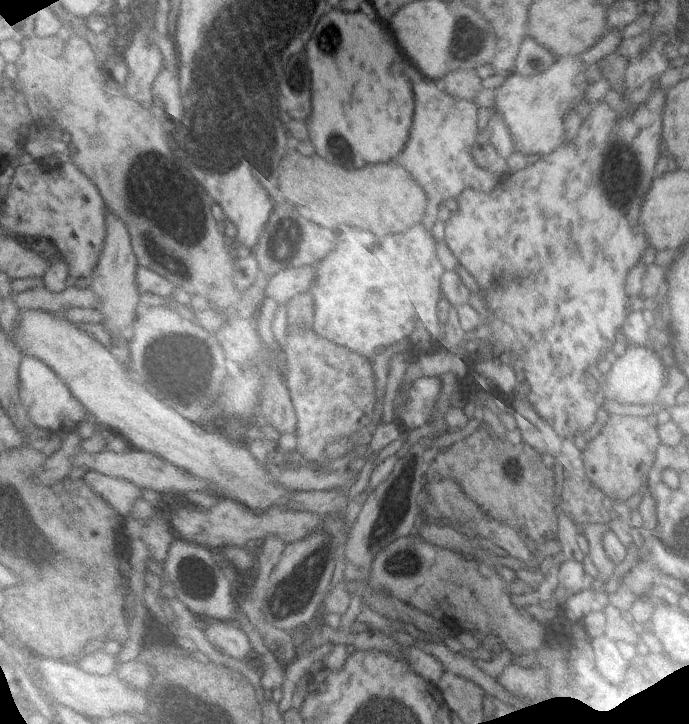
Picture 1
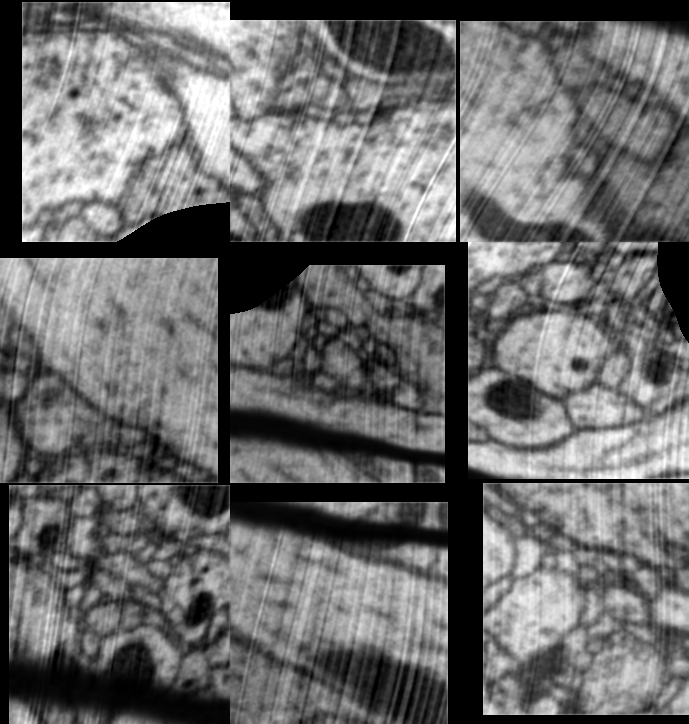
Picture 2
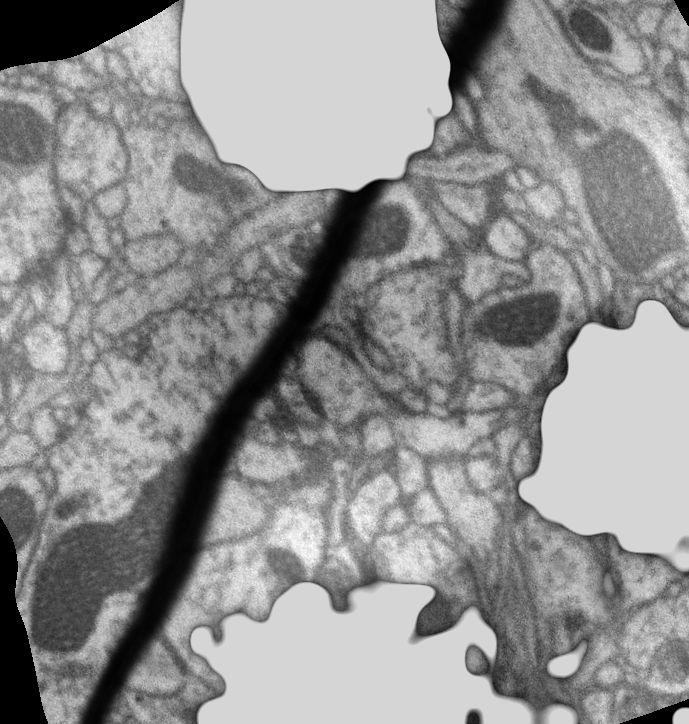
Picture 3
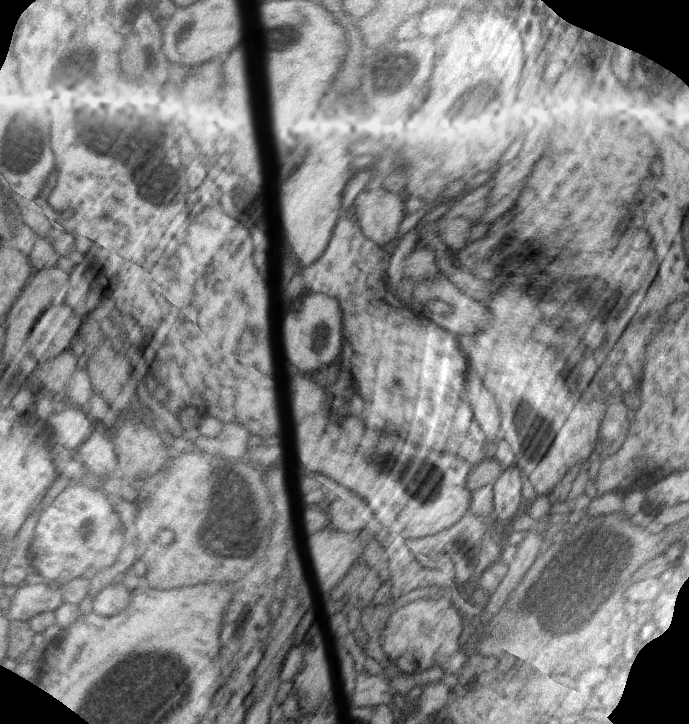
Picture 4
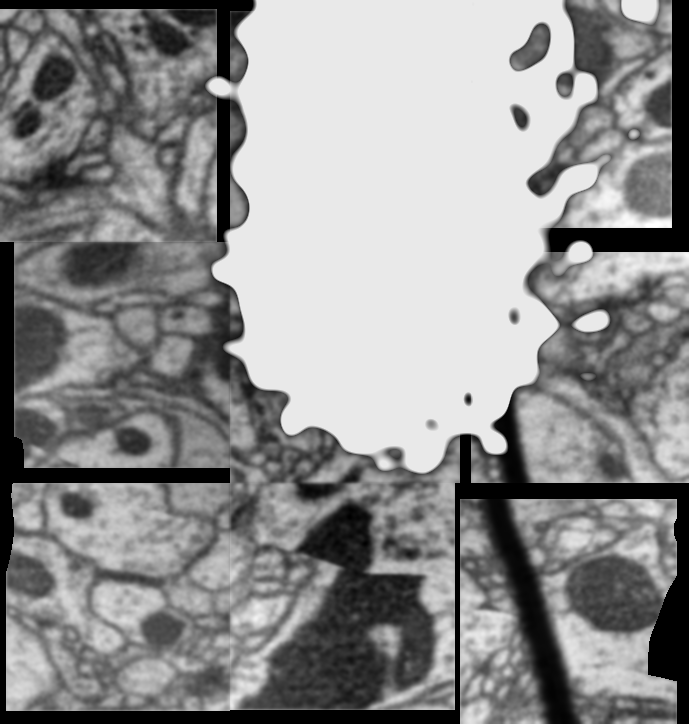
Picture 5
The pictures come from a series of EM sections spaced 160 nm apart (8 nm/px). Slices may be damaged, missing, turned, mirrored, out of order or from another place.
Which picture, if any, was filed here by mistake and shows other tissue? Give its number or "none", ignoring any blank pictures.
2

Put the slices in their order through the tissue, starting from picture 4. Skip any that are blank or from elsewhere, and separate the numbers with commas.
4, 3, 5, 1

